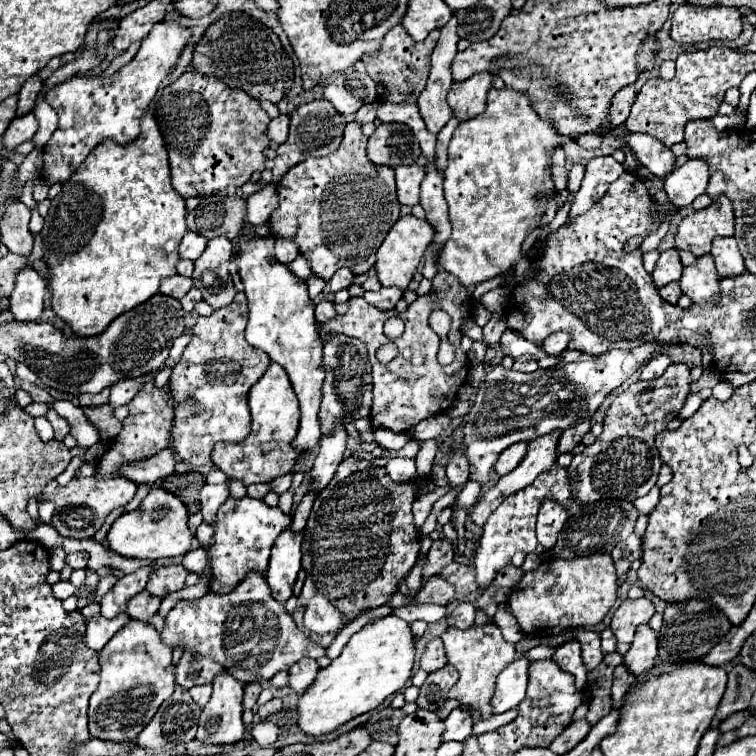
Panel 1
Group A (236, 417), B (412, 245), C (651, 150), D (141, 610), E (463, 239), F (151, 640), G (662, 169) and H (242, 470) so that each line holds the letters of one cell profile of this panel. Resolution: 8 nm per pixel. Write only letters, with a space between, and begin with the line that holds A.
A
B
C G
D
E
F
H

